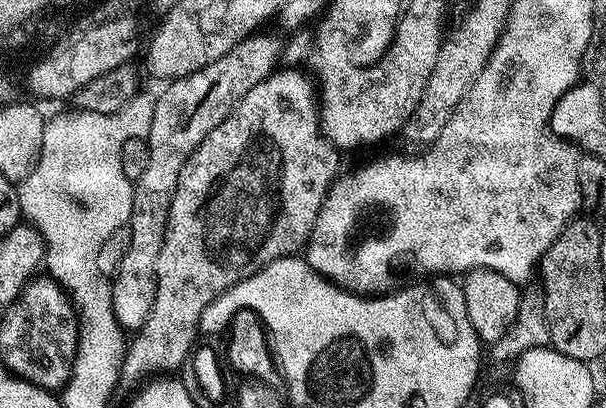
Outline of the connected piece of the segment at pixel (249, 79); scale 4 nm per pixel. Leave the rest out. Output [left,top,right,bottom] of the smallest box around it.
[111,31,284,331]

